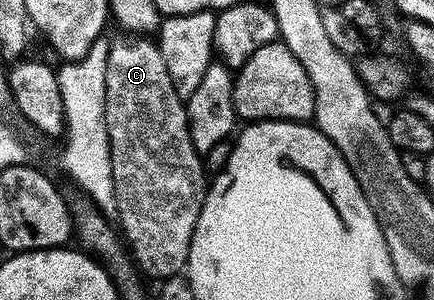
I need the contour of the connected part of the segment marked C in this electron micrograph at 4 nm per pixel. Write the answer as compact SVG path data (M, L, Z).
M139 38L135 41L136 44L117 44L117 42L112 43L108 50L107 56L107 73L105 74L105 84L104 90L102 94L103 105L105 106L105 114L107 115L107 137L109 138L109 142L111 143L111 165L113 166L113 182L115 183L115 208L117 209L117 213L119 212L119 224L118 227L121 229L123 227L122 235L125 237L127 235L127 240L131 243L131 252L135 255L135 260L139 263L139 268L144 272L147 276L159 276L158 278L166 278L168 276L174 276L176 274L182 273L184 269L187 267L187 255L189 254L189 246L191 245L191 239L193 238L193 230L197 226L197 218L201 214L201 210L203 209L203 197L205 195L205 180L203 184L203 176L205 177L205 169L204 169L204 161L201 159L200 153L196 152L195 147L193 146L193 142L191 141L191 127L187 125L187 110L184 104L184 101L180 96L175 92L175 87L173 86L173 82L169 78L169 74L167 73L167 67L165 66L165 62L161 58L161 54L159 53L158 47L154 43L146 44L146 39Z

